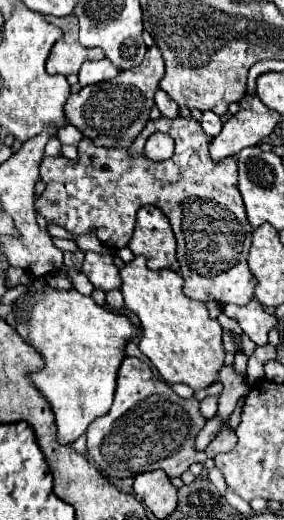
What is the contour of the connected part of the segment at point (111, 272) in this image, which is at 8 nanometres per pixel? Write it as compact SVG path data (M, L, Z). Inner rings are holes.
M86 253L82 273L90 279L90 283L96 289L102 289L104 293L112 289L120 289L122 281L118 275L118 267L112 261L112 255L100 255L100 253Z

